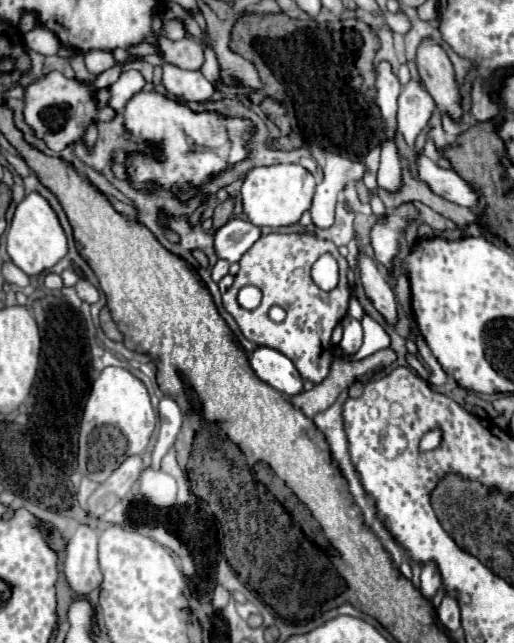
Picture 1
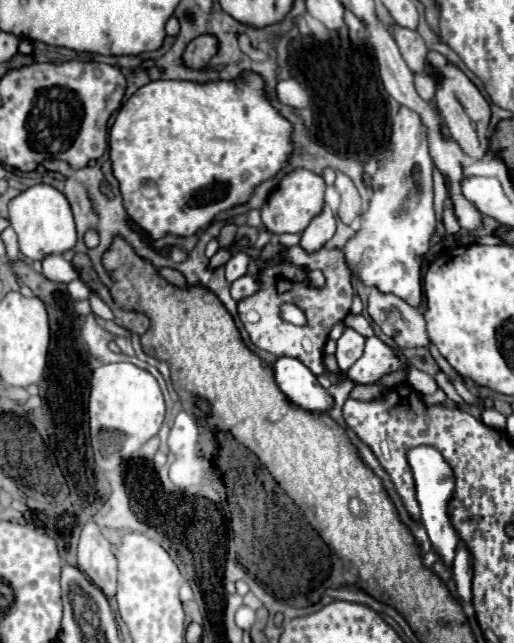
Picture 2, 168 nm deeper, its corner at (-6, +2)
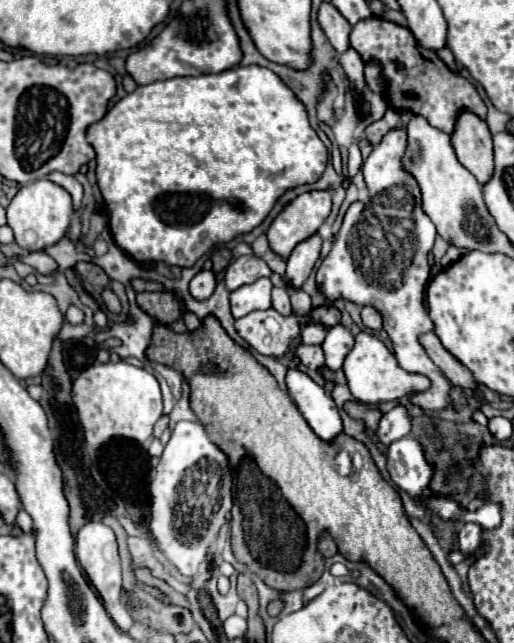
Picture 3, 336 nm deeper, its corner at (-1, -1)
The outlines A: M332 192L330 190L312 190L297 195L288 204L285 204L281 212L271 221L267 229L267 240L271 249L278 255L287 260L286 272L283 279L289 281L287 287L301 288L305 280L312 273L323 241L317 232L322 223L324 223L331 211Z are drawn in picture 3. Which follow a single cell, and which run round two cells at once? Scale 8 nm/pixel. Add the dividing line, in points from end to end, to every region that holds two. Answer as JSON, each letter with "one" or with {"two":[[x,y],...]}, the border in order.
{"A":{"two":[[316,232],[301,240],[290,251],[287,259]]}}

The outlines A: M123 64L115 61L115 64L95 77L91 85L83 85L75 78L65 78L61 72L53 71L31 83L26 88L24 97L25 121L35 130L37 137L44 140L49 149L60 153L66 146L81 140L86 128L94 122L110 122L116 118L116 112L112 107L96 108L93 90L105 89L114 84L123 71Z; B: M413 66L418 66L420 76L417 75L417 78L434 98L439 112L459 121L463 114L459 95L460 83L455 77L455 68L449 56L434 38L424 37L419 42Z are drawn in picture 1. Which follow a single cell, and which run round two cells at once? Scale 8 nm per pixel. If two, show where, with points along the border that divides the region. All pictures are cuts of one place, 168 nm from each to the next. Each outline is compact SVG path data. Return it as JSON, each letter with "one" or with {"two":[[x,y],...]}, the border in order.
{"A":"one","B":"one"}

